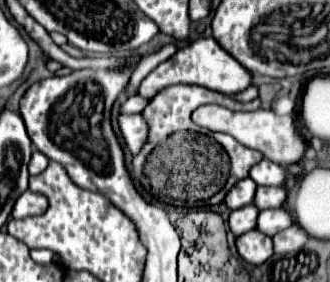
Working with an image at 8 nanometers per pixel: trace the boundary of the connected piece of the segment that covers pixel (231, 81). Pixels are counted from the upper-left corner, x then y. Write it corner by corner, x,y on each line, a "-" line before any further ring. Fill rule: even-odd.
198,37
196,41
190,41
186,47
178,49
170,59
160,63
156,69
152,69
148,77
142,81
138,93
146,99
152,99
160,89
176,83
200,85
218,93
234,95
244,91
248,85
252,85
252,75
238,61
234,61
234,57
228,55
212,37

